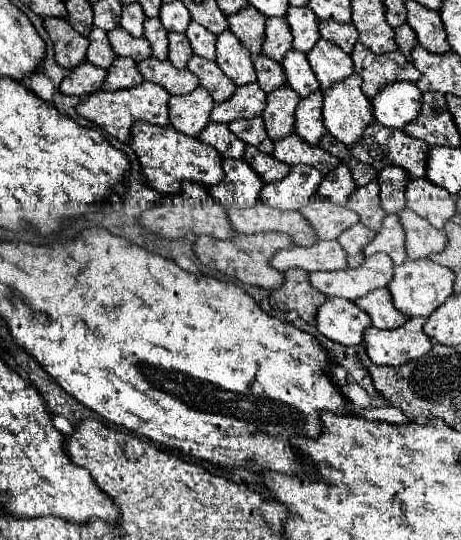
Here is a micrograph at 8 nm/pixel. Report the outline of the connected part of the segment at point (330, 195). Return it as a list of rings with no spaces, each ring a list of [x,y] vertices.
[[[338,166],[336,170],[332,172],[326,172],[322,182],[318,184],[318,190],[316,194],[318,196],[324,196],[326,200],[342,206],[346,202],[346,198],[352,194],[354,190],[354,180],[352,180],[352,174],[350,170],[346,170],[346,166]]]

